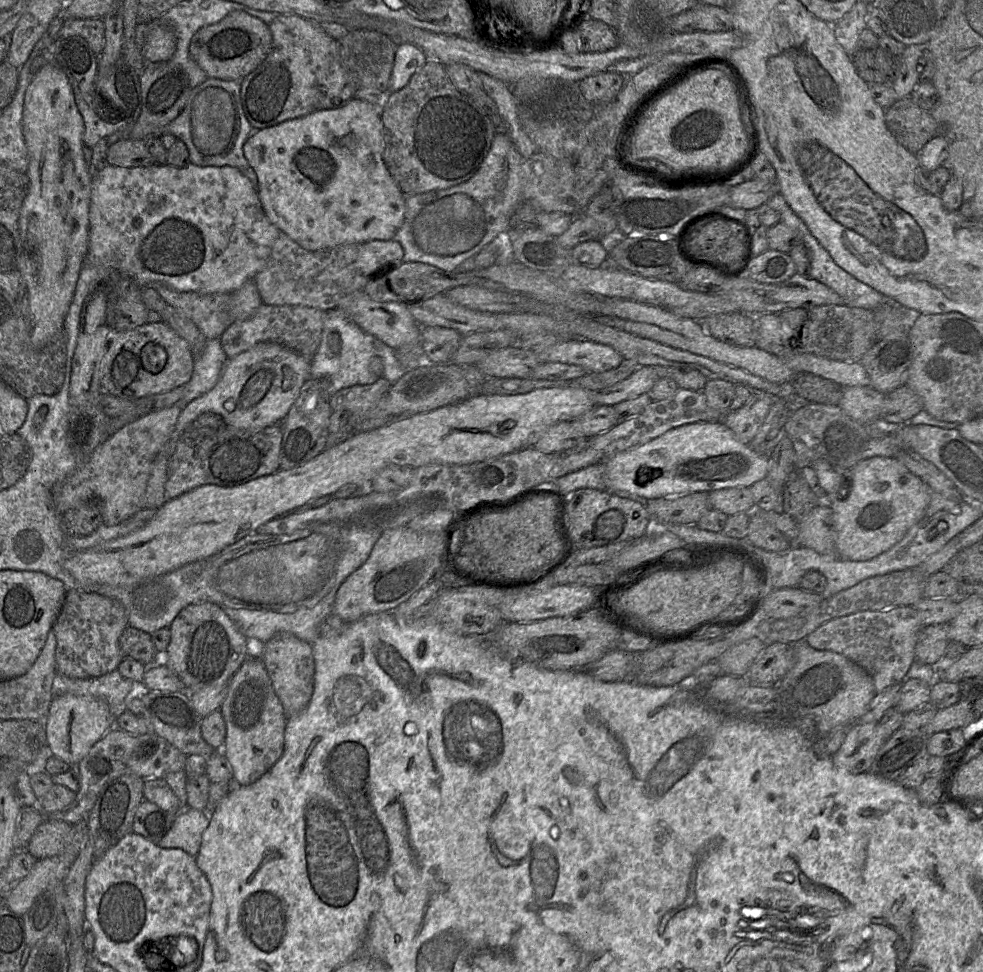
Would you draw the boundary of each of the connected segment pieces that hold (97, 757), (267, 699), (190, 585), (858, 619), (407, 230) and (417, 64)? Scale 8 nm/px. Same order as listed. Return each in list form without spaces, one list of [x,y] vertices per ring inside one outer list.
[[[115,725],[93,745],[87,755],[77,764],[80,787],[76,792],[75,801],[62,811],[51,814],[43,813],[44,819],[61,820],[71,825],[87,821],[98,795],[111,781],[125,774],[135,774],[143,779],[164,778],[168,773],[184,770],[186,757],[187,755],[152,731],[143,735],[130,735]]]
[[[245,659],[231,678],[226,698],[219,710],[226,725],[222,752],[232,767],[233,781],[240,786],[253,784],[282,756],[287,720],[261,659]]]
[[[323,523],[290,534],[254,532],[213,556],[186,564],[135,588],[111,589],[104,596],[123,605],[129,626],[149,635],[170,627],[178,613],[190,604],[209,602],[218,605],[246,638],[255,637],[266,643],[276,635],[287,633],[312,645],[321,637],[322,621],[333,612],[340,585],[369,558],[381,533],[338,523]]]
[[[900,606],[832,619],[819,626],[805,640],[814,649],[836,652],[862,667],[872,677],[876,691],[881,692],[906,680],[906,674],[915,660],[915,646],[922,627],[912,606]]]
[[[496,134],[475,174],[465,182],[442,190],[405,195],[405,216],[394,238],[404,250],[403,262],[421,262],[454,271],[466,259],[478,254],[498,235],[509,229],[509,220],[522,202],[522,163],[524,159],[506,134]]]
[[[410,43],[399,44],[395,53],[394,66],[389,83],[391,93],[405,87],[411,77],[428,62],[424,52]]]

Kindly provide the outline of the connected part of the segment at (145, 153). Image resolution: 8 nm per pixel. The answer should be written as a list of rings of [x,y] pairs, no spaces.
[[[125,137],[107,148],[106,162],[118,167],[137,167],[155,164],[144,140]]]

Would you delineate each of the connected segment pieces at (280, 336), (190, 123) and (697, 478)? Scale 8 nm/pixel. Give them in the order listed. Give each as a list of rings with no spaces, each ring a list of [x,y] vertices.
[[[263,303],[251,317],[230,324],[219,339],[228,359],[258,343],[274,342],[297,352],[311,364],[320,345],[324,314],[325,311],[312,307]]]
[[[208,78],[191,91],[183,110],[164,127],[162,134],[172,134],[186,144],[192,165],[235,167],[258,191],[257,174],[243,152],[244,144],[254,130],[257,129],[251,126],[242,107],[240,82]]]
[[[696,422],[673,428],[643,445],[615,454],[603,464],[609,492],[628,492],[648,500],[750,487],[769,471],[769,458],[740,442],[722,422]]]

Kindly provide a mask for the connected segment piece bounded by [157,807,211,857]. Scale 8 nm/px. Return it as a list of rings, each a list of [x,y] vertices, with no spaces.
[[[185,808],[176,815],[172,827],[157,845],[165,849],[181,849],[196,857],[210,819],[211,815],[202,810]]]

